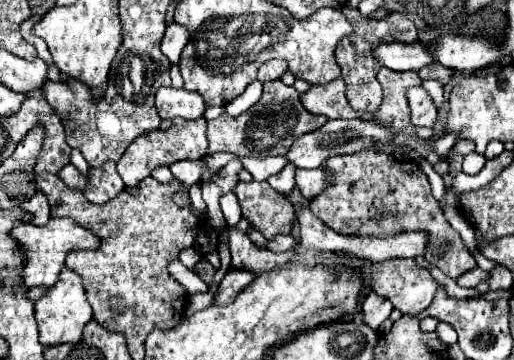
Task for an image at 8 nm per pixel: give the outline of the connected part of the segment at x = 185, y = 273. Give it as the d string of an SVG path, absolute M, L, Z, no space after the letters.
M172 262L170 264L170 272L174 274L176 280L180 280L182 286L186 286L188 294L196 294L196 292L208 292L208 284L190 268L186 268L182 262Z

